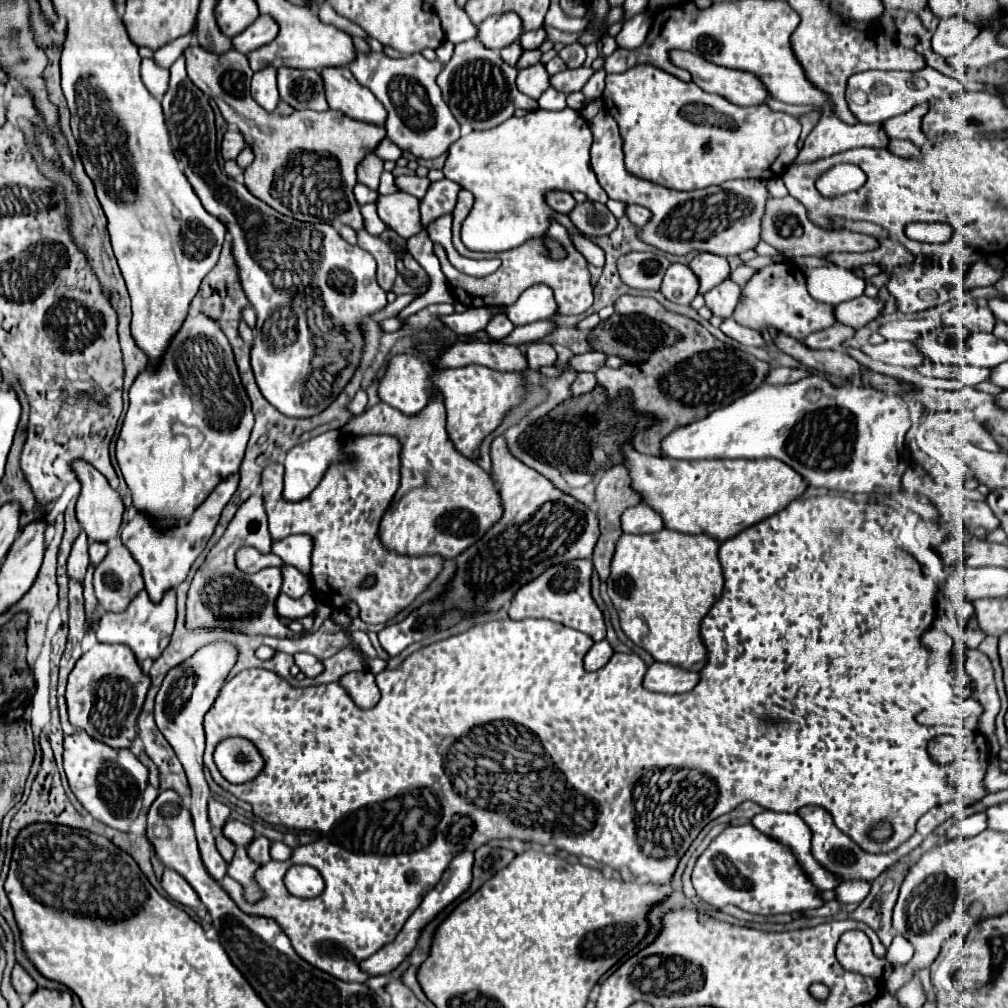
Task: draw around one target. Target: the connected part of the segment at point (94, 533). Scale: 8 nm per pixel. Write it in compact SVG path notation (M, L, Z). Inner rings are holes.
M74 460L70 464L70 468L74 470L76 478L80 480L82 484L82 490L80 490L80 498L76 502L76 518L80 522L80 526L84 528L84 532L88 534L90 540L100 540L100 542L106 542L110 538L114 538L118 534L118 526L120 526L120 520L122 520L122 512L124 512L124 504L118 496L116 490L110 488L108 480L98 474L90 464L86 464L84 460Z

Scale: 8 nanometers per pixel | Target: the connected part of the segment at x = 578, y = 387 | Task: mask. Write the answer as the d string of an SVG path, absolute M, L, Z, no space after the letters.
M582 372L582 374L578 374L576 380L572 382L570 390L572 390L572 396L580 396L580 394L590 392L594 386L596 386L596 378L594 378L594 374L590 374L590 372Z

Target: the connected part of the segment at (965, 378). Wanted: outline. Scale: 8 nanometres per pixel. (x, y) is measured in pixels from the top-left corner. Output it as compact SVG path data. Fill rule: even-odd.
M962 366L958 370L958 382L964 386L976 386L982 380L988 380L990 370L988 368L974 368L974 366Z

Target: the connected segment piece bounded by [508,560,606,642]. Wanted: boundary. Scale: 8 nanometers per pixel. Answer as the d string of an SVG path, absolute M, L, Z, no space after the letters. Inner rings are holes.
M572 560L566 564L552 566L516 592L508 608L508 616L512 620L552 618L554 622L560 622L564 626L570 626L574 630L588 634L594 642L600 642L606 636L606 626L604 626L602 612L598 610L598 606L590 596L590 576L592 576L590 560Z

